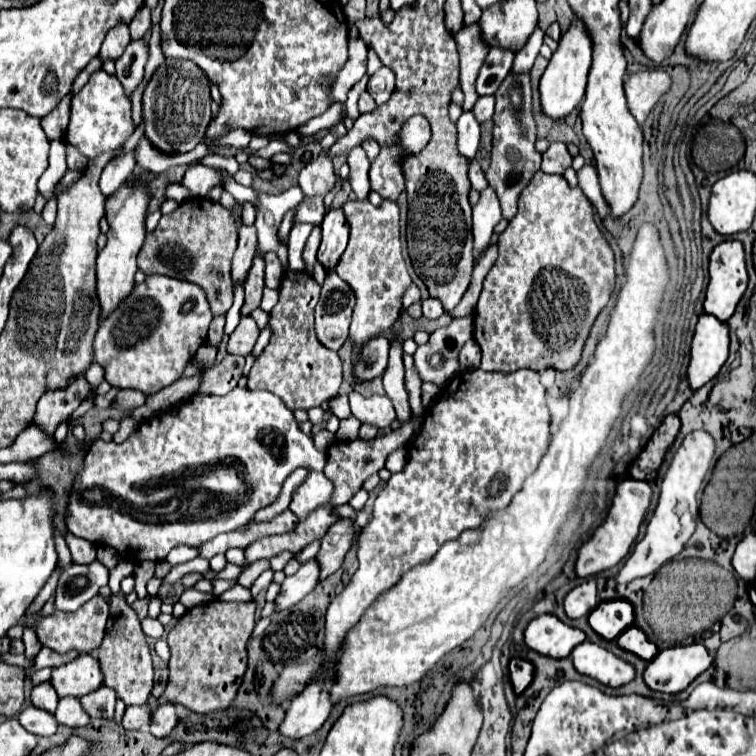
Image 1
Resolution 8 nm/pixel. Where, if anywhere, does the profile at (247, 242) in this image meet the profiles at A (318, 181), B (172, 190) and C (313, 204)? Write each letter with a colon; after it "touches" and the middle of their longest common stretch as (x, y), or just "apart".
A: apart
B: apart
C: apart

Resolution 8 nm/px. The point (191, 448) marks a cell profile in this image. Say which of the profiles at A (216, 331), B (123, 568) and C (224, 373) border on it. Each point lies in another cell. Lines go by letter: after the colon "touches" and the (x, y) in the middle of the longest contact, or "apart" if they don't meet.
A: apart
B: touches (129, 559)
C: touches (215, 394)

